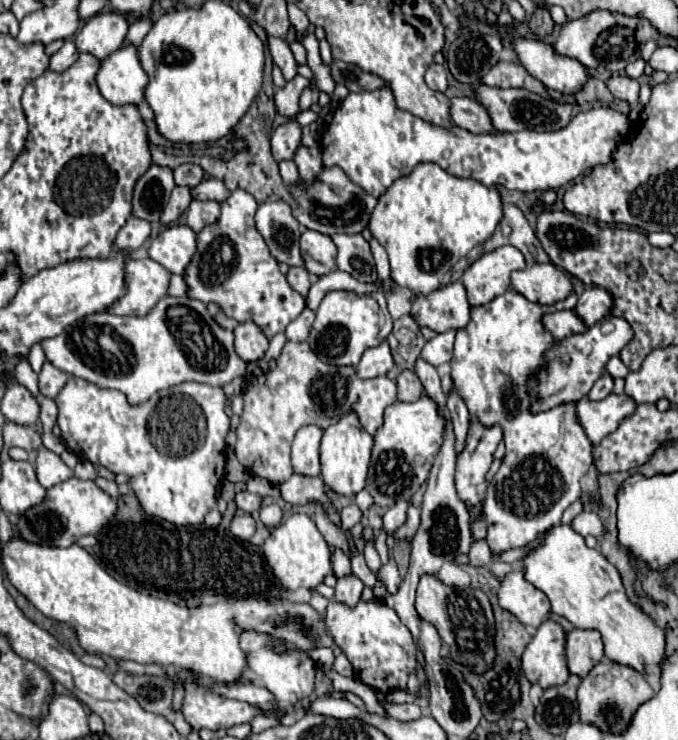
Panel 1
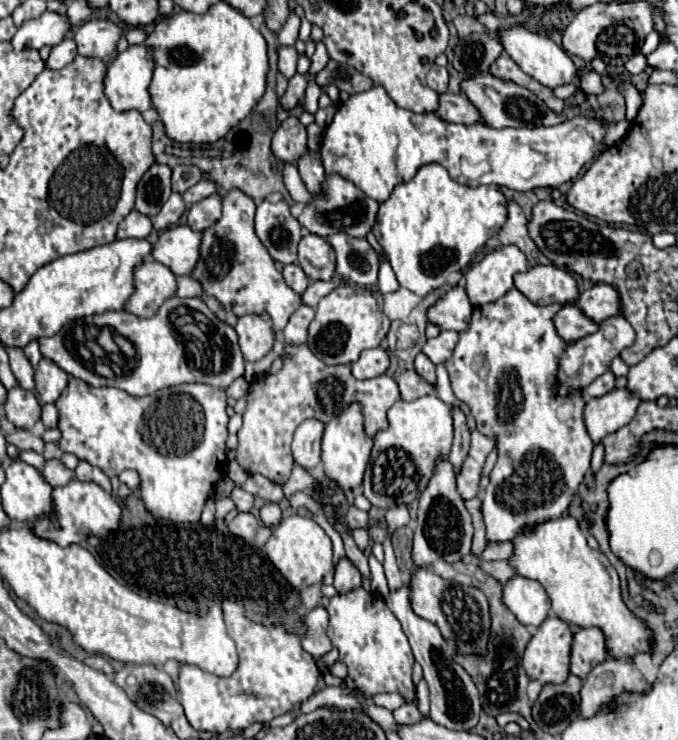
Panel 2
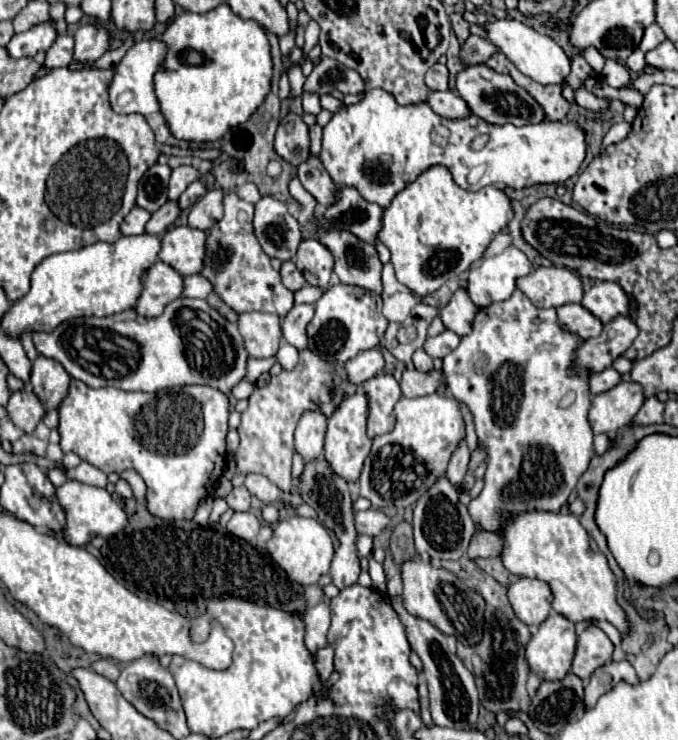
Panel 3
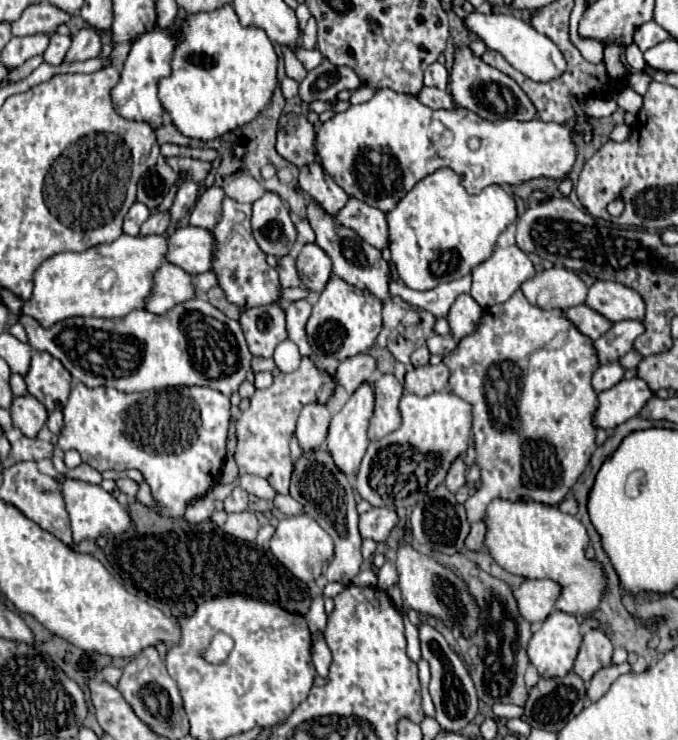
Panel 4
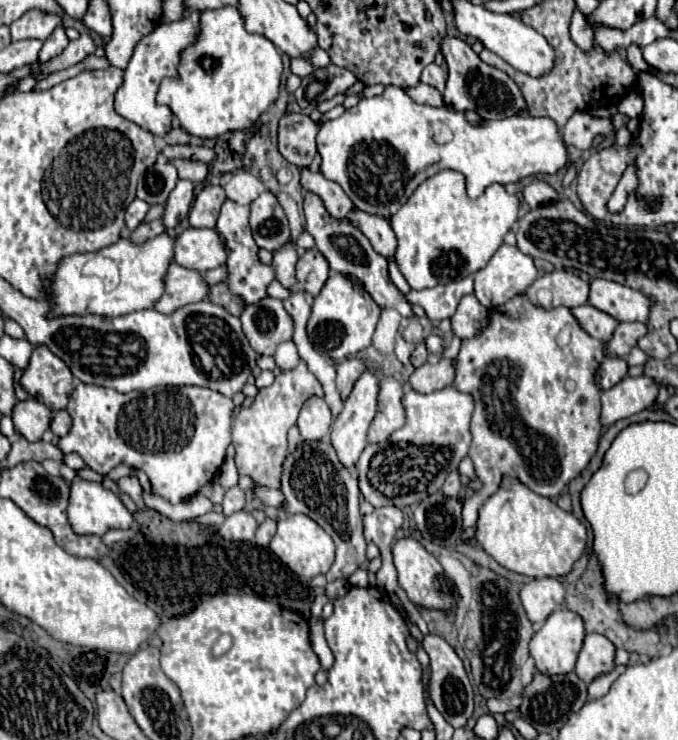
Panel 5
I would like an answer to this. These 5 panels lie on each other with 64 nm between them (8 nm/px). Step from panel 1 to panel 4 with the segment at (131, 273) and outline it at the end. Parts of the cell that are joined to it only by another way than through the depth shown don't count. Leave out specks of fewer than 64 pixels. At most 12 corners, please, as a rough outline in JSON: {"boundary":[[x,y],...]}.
{"boundary":[[164,262],[144,310],[164,314],[194,298],[192,276]]}

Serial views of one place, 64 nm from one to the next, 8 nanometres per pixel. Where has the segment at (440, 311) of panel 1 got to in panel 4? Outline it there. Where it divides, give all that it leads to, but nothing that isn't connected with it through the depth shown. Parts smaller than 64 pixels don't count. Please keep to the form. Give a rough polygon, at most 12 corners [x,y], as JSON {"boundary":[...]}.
{"boundary":[[460,294],[446,316],[452,336],[472,334],[482,308]]}

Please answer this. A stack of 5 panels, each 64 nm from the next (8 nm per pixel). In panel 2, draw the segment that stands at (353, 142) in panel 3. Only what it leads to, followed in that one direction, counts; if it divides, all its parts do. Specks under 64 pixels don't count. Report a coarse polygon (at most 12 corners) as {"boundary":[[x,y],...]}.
{"boundary":[[352,94],[324,168],[384,202],[438,162],[468,186],[558,188],[604,150],[608,122],[450,124]]}

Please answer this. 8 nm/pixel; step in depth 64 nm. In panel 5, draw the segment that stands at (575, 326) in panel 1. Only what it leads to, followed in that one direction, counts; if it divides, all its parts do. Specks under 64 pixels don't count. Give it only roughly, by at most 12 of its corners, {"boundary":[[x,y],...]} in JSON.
{"boundary":[[590,304],[572,308],[592,338],[610,340],[618,320]]}

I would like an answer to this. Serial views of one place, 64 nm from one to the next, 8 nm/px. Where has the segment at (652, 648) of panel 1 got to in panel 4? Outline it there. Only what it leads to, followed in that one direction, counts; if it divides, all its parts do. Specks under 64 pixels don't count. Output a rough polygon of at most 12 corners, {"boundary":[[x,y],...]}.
{"boundary":[[494,500],[486,546],[522,578],[560,586],[556,610],[596,614],[608,578],[556,506]]}

